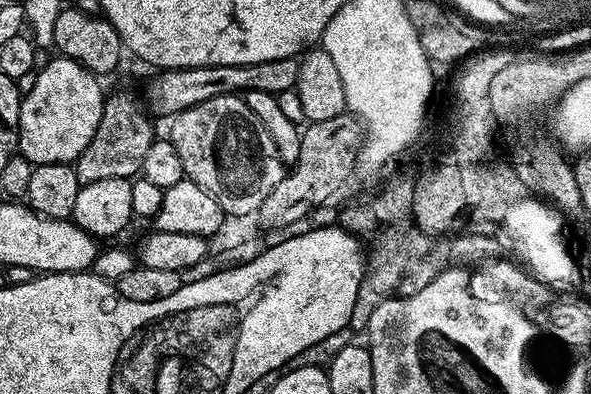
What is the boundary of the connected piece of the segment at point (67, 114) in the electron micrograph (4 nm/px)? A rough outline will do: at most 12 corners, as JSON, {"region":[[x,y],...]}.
{"region":[[61,55],[20,102],[17,150],[75,162],[97,132],[99,76]]}

